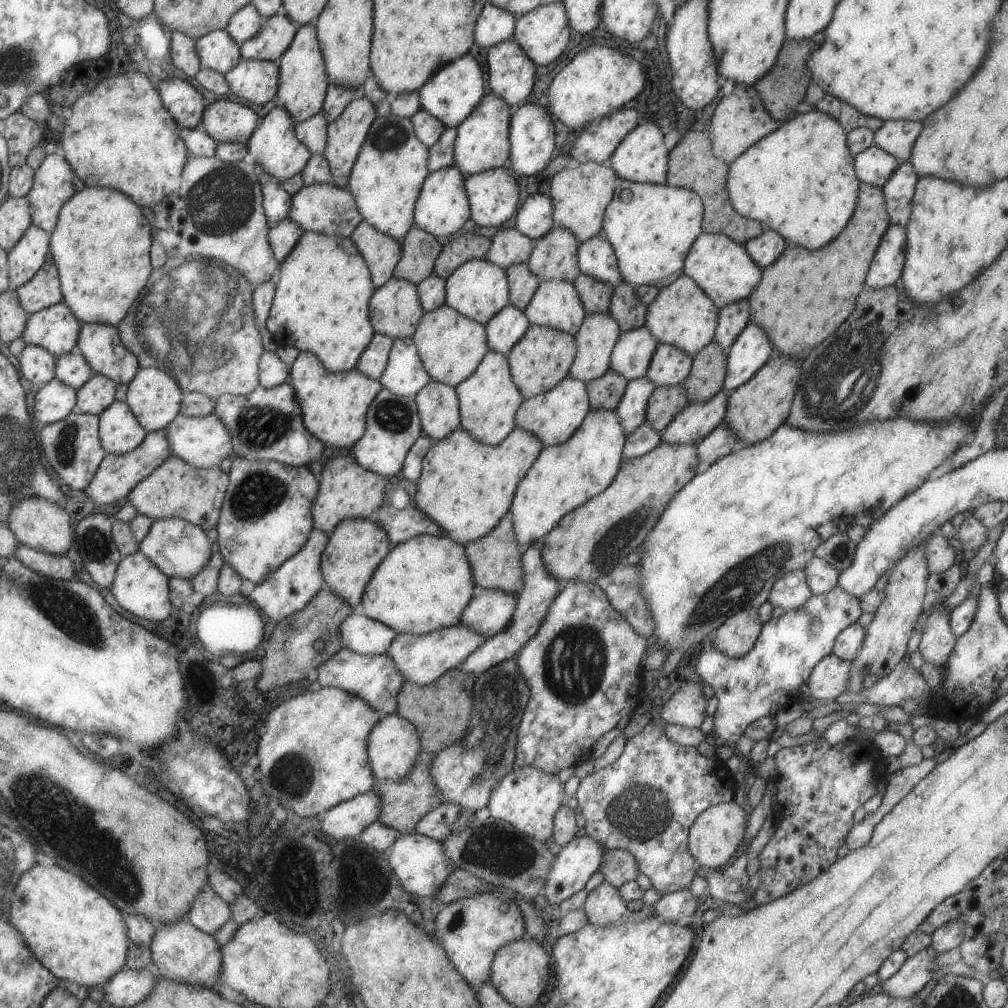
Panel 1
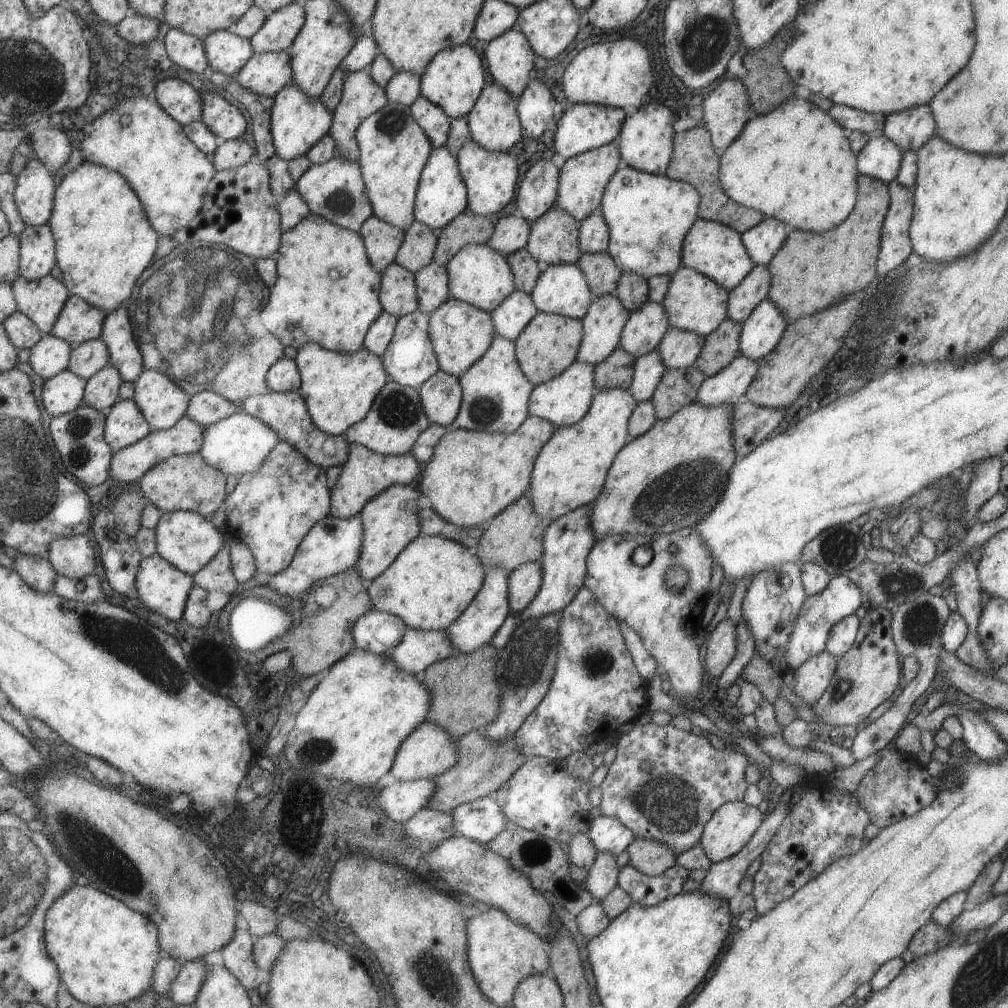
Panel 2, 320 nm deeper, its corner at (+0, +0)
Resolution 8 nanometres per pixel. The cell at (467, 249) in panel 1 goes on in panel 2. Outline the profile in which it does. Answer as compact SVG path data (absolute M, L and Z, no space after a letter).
M467 208L455 216L446 226L436 231L437 245L432 262L446 267L447 262L463 246L469 244L486 244L491 238L494 226L492 218L471 214Z

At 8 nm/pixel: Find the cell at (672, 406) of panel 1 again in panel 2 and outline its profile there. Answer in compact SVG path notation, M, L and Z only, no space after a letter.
M693 365L683 370L666 369L650 400L656 420L667 420L679 408L692 404L703 380L705 376Z

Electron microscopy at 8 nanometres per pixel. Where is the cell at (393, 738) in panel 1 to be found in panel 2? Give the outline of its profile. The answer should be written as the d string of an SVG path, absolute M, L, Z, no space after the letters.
M424 721L415 730L411 730L409 736L403 738L403 742L395 752L389 772L396 781L427 780L451 768L457 760L455 756L457 756L455 741L451 740L451 736L447 736L447 732L437 724Z

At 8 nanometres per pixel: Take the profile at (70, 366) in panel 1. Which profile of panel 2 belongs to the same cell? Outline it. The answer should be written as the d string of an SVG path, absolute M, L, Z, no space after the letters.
M100 338L87 340L77 347L72 347L67 370L83 380L87 380L94 376L95 372L104 368L109 363L108 361L107 348L105 348L103 340Z

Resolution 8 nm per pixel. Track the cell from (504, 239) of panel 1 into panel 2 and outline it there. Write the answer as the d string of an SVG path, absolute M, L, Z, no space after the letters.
M518 214L501 216L493 224L494 230L486 246L499 252L503 257L526 247L530 232L530 222Z

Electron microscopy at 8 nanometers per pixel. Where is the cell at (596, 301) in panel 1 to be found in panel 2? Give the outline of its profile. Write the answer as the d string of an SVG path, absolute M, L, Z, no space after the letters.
M606 251L597 254L582 253L576 264L595 299L599 296L614 295L622 273L615 267L614 261Z

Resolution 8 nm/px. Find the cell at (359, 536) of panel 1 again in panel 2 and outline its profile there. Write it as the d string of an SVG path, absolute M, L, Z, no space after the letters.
M393 484L375 499L369 500L359 512L361 528L361 545L359 546L359 559L356 570L366 583L375 579L385 568L395 560L399 552L412 542L418 535L419 530L419 508L417 498L421 496L416 484L403 486Z

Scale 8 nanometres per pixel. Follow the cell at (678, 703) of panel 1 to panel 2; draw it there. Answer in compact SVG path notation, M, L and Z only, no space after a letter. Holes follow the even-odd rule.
M693 526L681 528L680 530L658 532L655 536L639 536L639 534L613 534L603 536L601 540L596 540L587 554L585 562L586 572L583 578L583 587L591 592L592 596L601 604L607 614L617 621L622 621L639 636L643 647L651 657L665 670L664 674L671 684L671 694L679 698L685 706L701 703L701 680L703 678L704 667L701 666L701 656L697 644L695 644L696 632L700 626L700 617L703 608L708 602L709 581L711 580L711 554L707 552L707 546L699 540L699 534L695 532ZM671 544L675 545L675 552L671 552ZM637 546L647 546L653 550L653 558L649 564L638 566L631 560L631 552ZM667 568L683 568L687 572L687 586L673 594L665 586L665 570Z

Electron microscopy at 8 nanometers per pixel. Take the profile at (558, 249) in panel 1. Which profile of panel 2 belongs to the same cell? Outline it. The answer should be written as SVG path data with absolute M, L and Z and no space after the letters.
M556 206L549 208L530 223L525 248L542 266L575 264L582 254L578 246L578 223Z

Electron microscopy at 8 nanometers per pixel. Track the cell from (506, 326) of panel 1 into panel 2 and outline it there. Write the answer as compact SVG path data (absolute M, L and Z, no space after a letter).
M514 289L490 313L494 333L514 342L537 312L530 295Z

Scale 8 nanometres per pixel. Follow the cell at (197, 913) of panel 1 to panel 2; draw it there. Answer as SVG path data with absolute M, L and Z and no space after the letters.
M236 929L233 932L231 942L227 942L219 950L223 958L223 967L227 968L246 991L255 989L258 986L257 978L260 976L259 971L253 964L253 946L254 938L251 937L248 930Z

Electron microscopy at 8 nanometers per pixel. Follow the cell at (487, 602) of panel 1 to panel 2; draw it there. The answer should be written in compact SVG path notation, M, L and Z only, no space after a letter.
M541 561L521 564L507 576L507 602L511 613L519 613L535 598L541 586Z

